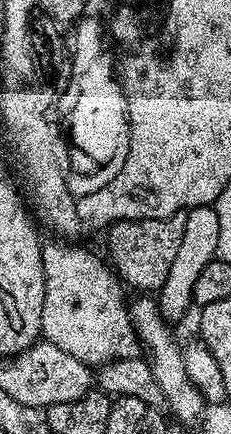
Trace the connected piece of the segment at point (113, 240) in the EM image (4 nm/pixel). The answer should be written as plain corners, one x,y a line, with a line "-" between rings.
177,212
168,218
155,220
117,220
110,225
106,236
106,248
110,251
109,263
123,285
139,288
139,293
154,294
164,286
168,270
180,250
184,238
186,212

